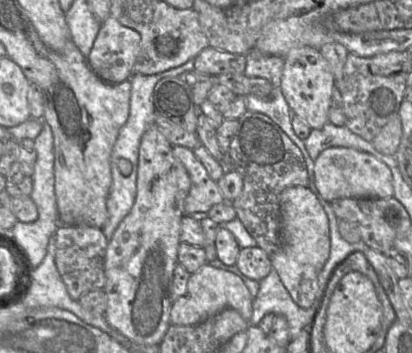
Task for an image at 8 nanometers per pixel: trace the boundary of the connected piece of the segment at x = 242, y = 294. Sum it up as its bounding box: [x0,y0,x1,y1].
[170,263,253,326]

